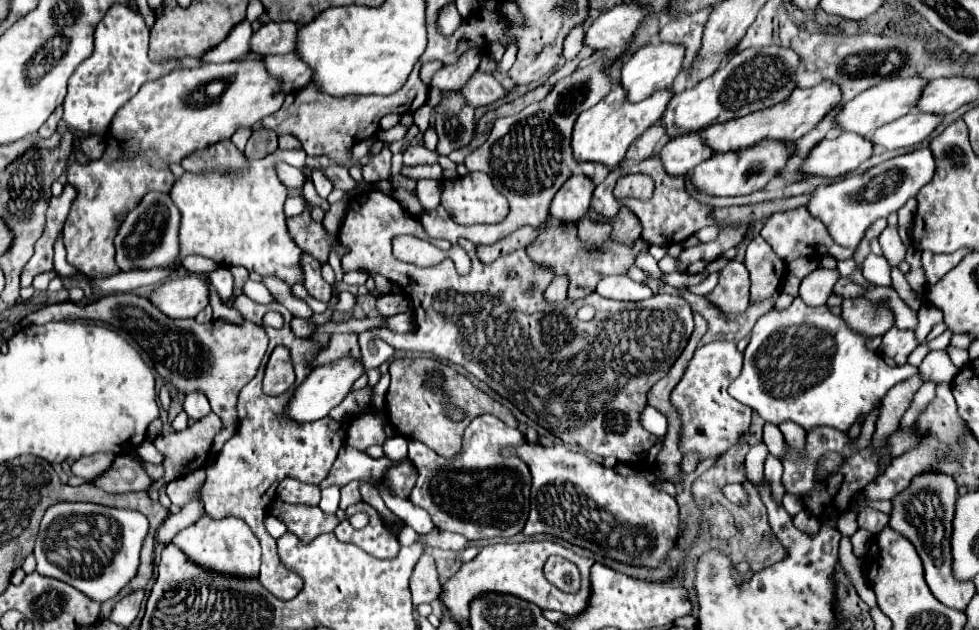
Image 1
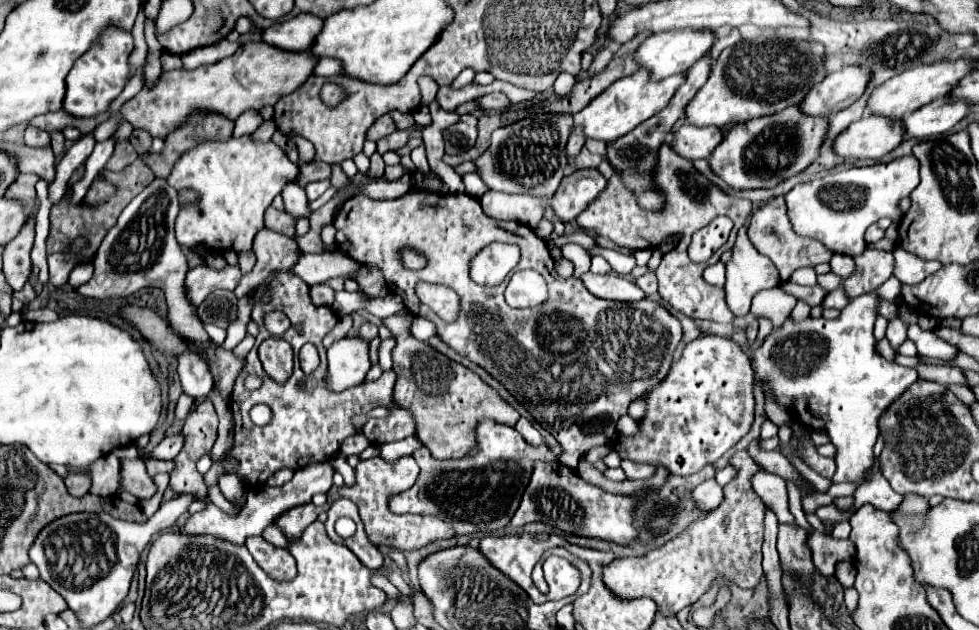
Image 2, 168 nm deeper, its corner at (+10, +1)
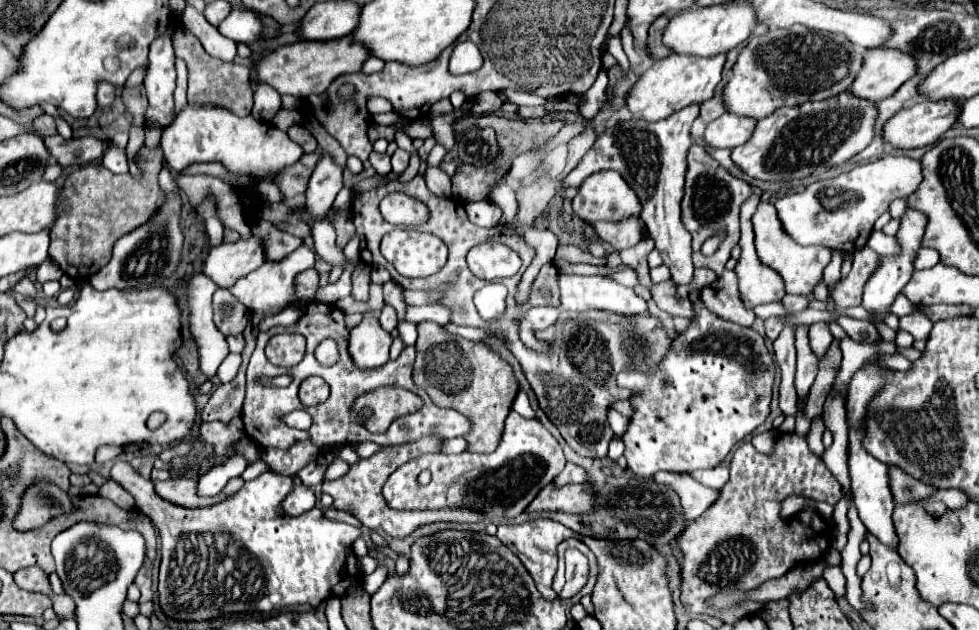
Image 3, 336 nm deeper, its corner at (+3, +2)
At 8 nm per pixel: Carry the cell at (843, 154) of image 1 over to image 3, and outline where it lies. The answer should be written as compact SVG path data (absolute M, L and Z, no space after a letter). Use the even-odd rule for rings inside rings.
M923 99L911 105L909 109L901 109L893 119L887 121L883 129L883 137L887 143L899 147L899 149L913 149L913 147L927 147L937 143L945 131L949 131L957 123L961 101L933 101Z

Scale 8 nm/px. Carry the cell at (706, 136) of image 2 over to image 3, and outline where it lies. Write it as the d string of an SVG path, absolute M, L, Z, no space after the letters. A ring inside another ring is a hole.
M725 113L719 119L711 121L703 133L707 145L711 147L737 147L751 139L757 121L749 117L739 117L733 113Z

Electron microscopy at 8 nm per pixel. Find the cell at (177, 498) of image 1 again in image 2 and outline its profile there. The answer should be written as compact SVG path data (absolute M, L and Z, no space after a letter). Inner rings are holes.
M322 462L322 464L312 464L312 466L306 466L306 468L300 468L294 478L284 484L282 488L270 488L270 486L258 486L256 490L260 490L260 494L248 494L248 502L246 506L242 508L240 516L236 518L230 518L226 512L222 512L212 500L206 502L206 508L202 512L196 512L192 514L186 524L180 528L182 534L206 534L206 536L214 536L214 538L222 538L226 542L232 542L232 544L244 544L244 540L250 536L250 534L262 534L266 526L270 526L284 510L290 510L298 504L308 504L310 498L318 492L328 492L330 486L332 486L332 478L334 478L334 466L330 462Z

